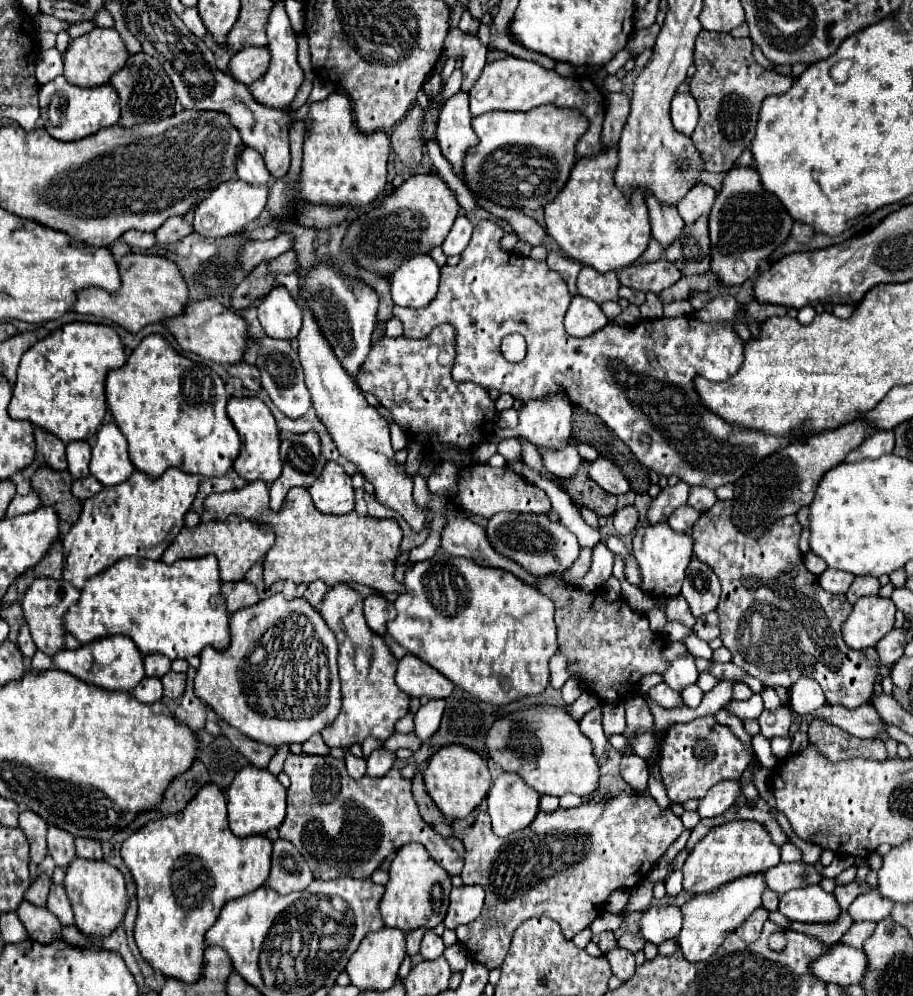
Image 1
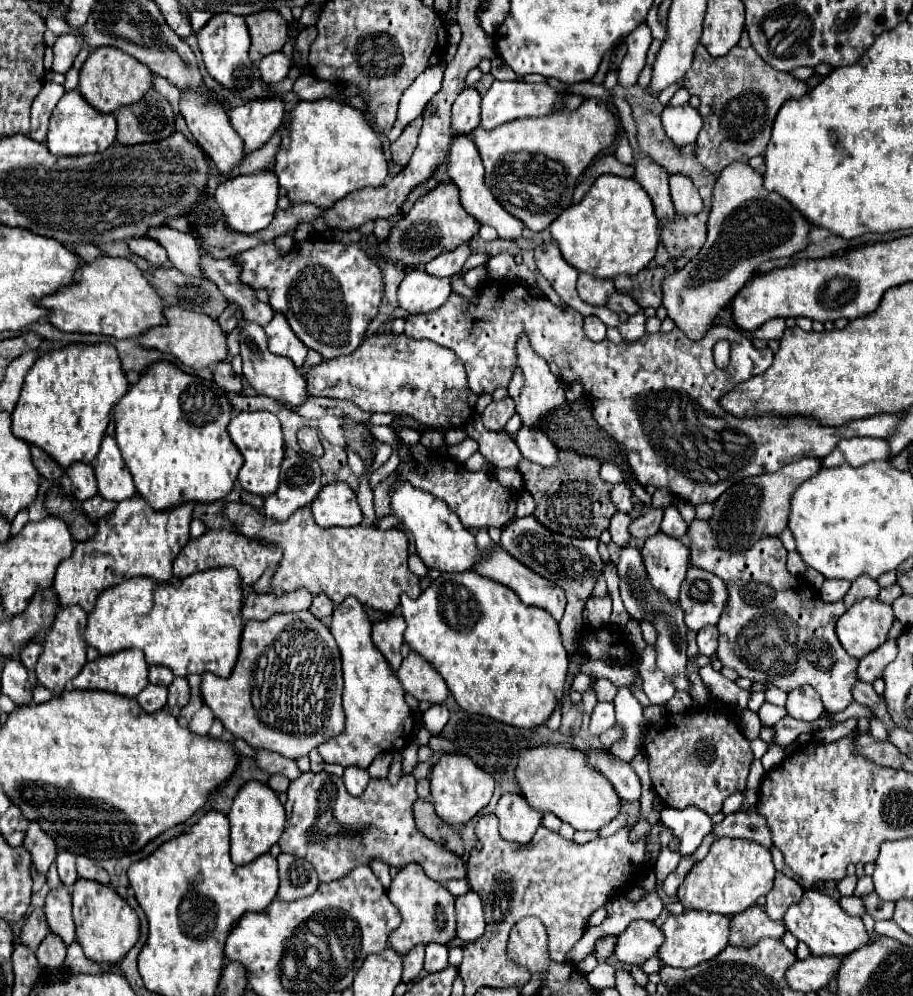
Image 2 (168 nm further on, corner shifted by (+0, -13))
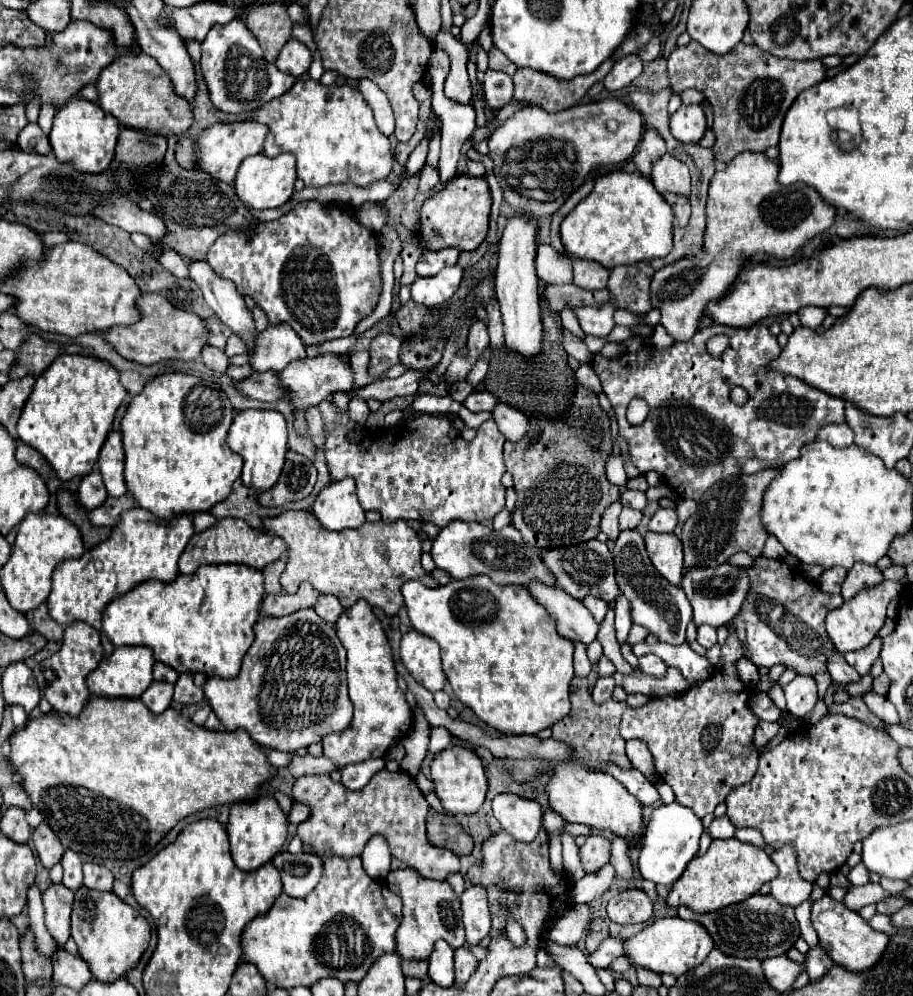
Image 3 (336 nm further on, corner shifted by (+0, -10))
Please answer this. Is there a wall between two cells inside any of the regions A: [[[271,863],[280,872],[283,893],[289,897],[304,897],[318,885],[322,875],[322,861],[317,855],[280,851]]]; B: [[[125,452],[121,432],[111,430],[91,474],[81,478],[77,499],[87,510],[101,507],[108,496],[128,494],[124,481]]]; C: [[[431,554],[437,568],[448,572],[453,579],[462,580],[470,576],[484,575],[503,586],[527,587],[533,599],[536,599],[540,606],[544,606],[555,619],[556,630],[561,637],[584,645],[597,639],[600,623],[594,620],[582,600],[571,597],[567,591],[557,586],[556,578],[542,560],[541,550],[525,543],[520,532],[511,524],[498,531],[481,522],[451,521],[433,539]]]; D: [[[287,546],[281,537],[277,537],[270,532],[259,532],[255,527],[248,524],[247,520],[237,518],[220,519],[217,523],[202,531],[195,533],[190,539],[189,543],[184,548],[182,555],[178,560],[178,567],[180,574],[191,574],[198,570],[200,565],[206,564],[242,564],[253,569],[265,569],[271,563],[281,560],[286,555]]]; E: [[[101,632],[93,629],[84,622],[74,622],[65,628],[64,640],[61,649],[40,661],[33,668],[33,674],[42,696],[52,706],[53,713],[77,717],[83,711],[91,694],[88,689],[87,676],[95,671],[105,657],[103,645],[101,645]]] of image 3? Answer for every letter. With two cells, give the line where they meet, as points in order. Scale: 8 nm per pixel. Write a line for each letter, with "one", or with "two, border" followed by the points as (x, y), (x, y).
A: one
B: two, border (96, 466), (101, 474), (102, 482), (108, 495)
C: two, border (527, 586), (534, 580), (556, 586)
D: one
E: one

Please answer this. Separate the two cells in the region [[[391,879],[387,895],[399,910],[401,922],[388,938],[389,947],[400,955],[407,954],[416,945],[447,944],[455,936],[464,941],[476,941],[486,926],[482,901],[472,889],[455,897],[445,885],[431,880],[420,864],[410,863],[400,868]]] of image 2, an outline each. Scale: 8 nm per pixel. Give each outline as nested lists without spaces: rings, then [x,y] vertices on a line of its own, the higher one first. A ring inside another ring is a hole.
[[[410,863],[399,871],[387,889],[389,900],[399,910],[401,917],[400,924],[389,935],[389,947],[404,955],[416,945],[446,945],[456,936],[455,896],[445,885],[428,878],[420,864]]]
[[[472,889],[455,897],[456,937],[476,941],[486,926],[482,901]]]

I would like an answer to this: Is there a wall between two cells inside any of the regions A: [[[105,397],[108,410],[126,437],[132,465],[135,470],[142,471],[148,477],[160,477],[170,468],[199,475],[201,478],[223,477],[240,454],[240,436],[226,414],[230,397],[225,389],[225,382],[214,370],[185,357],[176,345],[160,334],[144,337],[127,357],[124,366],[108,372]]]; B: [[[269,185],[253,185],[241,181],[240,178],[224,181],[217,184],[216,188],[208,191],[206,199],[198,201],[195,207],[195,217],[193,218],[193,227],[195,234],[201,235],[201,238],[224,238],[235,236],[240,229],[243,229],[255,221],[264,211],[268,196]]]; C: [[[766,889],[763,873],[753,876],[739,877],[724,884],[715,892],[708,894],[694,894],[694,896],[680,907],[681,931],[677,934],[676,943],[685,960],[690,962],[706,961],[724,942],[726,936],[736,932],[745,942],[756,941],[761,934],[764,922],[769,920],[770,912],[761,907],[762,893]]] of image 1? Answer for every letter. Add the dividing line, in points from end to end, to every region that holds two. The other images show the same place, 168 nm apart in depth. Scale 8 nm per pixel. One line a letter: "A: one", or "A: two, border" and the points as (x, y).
A: one
B: one
C: two, border (760, 906), (746, 918), (735, 931)

